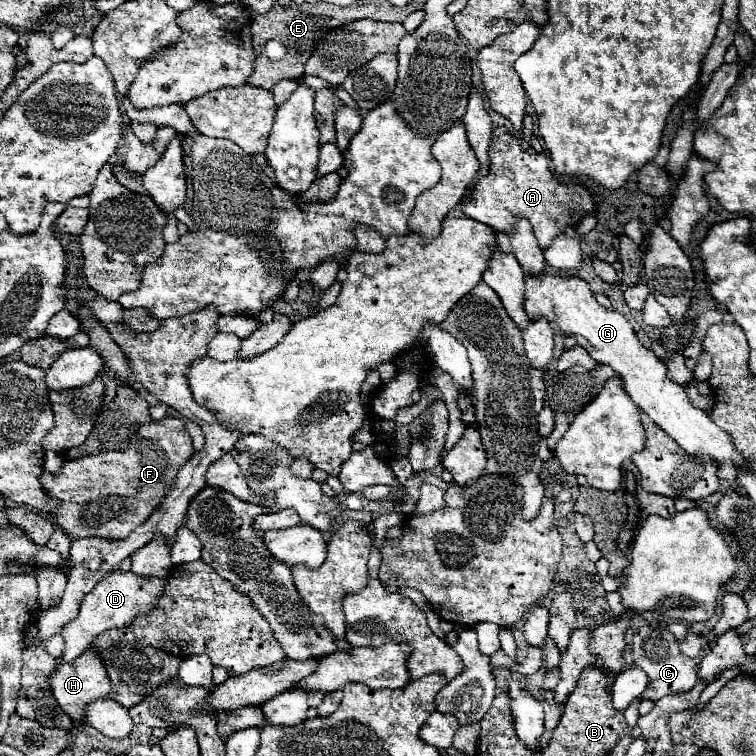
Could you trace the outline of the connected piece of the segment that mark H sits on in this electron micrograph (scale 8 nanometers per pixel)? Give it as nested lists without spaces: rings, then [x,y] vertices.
[[[86,650],[82,656],[78,656],[78,660],[68,662],[68,664],[58,664],[50,676],[50,690],[52,696],[56,698],[56,702],[60,704],[60,708],[72,718],[78,720],[78,716],[82,716],[82,708],[86,704],[90,704],[90,700],[98,700],[98,698],[106,698],[110,692],[110,680],[106,676],[106,668],[102,668],[102,660],[98,660],[98,654],[94,650]]]

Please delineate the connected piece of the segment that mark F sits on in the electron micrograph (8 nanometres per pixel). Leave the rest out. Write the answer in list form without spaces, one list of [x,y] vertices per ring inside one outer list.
[[[166,414],[158,422],[142,424],[124,450],[102,450],[98,454],[66,460],[56,474],[42,472],[42,490],[60,502],[60,506],[50,512],[50,520],[72,540],[122,540],[142,524],[142,520],[154,512],[158,500],[170,492],[178,468],[192,452],[194,446],[182,420]]]

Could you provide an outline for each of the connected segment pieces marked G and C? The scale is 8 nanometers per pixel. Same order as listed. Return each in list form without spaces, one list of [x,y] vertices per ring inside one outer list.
[[[526,274],[524,288],[526,288],[526,294],[524,294],[526,314],[530,318],[546,316],[554,334],[574,337],[577,344],[585,348],[596,362],[608,364],[612,370],[616,370],[620,374],[620,378],[624,380],[624,390],[630,394],[630,398],[664,432],[668,432],[686,452],[690,452],[690,454],[704,452],[717,465],[728,460],[736,466],[748,466],[742,460],[742,454],[734,448],[734,442],[730,440],[730,436],[726,436],[726,432],[722,432],[714,424],[714,420],[710,420],[710,414],[706,414],[706,412],[712,412],[714,398],[702,396],[698,388],[694,386],[694,382],[686,386],[686,392],[680,384],[674,384],[666,374],[666,366],[654,356],[652,350],[648,350],[640,344],[638,336],[632,330],[632,324],[616,310],[600,306],[584,280],[580,280],[576,276]]]
[[[642,626],[642,628],[638,628],[638,630],[635,630],[634,628],[631,629],[633,629],[631,640],[627,641],[625,634],[626,648],[623,653],[625,668],[636,666],[636,668],[640,668],[640,670],[644,670],[644,672],[648,674],[648,686],[646,686],[646,690],[638,696],[638,700],[652,700],[652,702],[656,702],[656,700],[660,700],[662,696],[684,694],[684,692],[688,692],[688,690],[696,684],[696,680],[698,680],[698,676],[696,676],[698,664],[696,664],[692,658],[688,658],[686,654],[680,652],[678,642],[676,642],[676,638],[672,636],[672,632],[670,632],[668,628]]]

